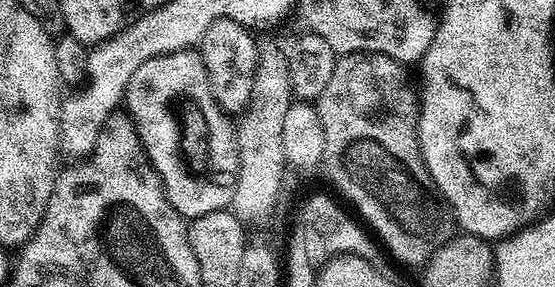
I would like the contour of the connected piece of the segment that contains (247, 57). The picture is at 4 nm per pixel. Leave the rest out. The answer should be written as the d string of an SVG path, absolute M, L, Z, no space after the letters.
M220 18L203 32L199 43L199 53L203 60L203 68L207 72L207 84L211 88L211 96L219 104L226 115L240 115L248 107L253 96L253 81L257 72L259 45L253 39L254 31L235 20Z

